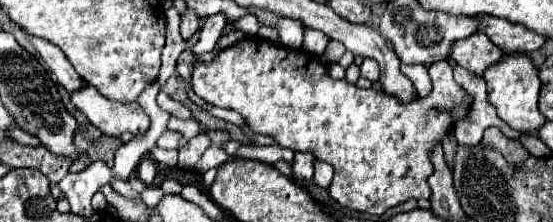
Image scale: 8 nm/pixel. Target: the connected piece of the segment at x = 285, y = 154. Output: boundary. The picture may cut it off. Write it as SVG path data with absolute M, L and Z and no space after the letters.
M278 145L271 146L242 146L234 153L234 156L257 159L260 161L268 162L270 164L276 163L279 160L285 160L292 165L293 151L290 149L282 148Z

